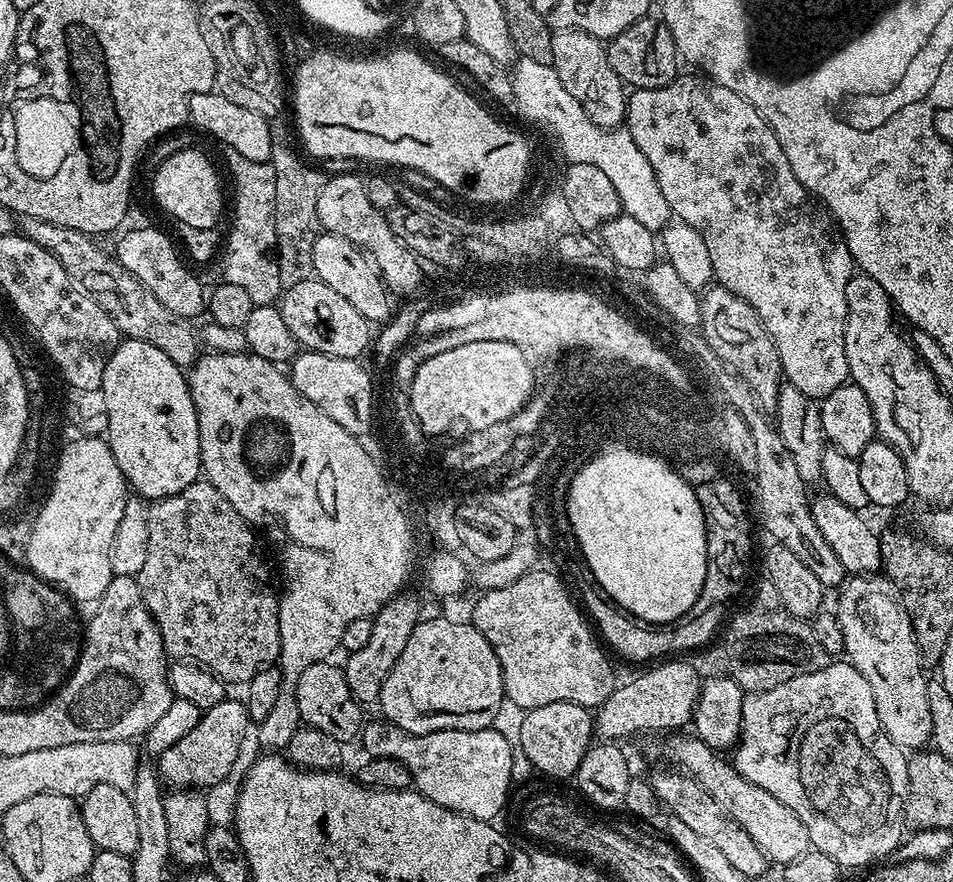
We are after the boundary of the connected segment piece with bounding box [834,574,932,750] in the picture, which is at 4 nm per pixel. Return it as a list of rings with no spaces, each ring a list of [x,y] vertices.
[[[864,574],[849,575],[840,584],[838,594],[840,597],[836,600],[834,615],[840,624],[840,633],[844,635],[843,655],[859,670],[862,678],[870,682],[870,690],[874,694],[874,706],[878,710],[878,722],[882,730],[888,735],[890,742],[894,742],[900,748],[927,749],[932,738],[930,702],[926,702],[929,677],[924,676],[926,668],[920,659],[920,648],[916,645],[916,636],[912,633],[912,623],[906,610],[890,591],[890,585],[884,578],[869,578]]]

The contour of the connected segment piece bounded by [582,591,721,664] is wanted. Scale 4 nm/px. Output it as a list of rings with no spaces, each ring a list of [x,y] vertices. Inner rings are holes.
[[[599,591],[596,592],[588,592],[584,596],[584,600],[582,599],[583,607],[586,609],[595,631],[599,633],[602,640],[602,635],[604,635],[605,641],[603,640],[603,643],[607,645],[609,649],[612,647],[622,659],[633,660],[636,664],[642,663],[643,660],[652,660],[648,662],[656,662],[661,658],[671,657],[673,654],[684,654],[687,648],[702,647],[703,644],[715,634],[716,623],[720,620],[719,615],[721,613],[713,610],[710,612],[700,612],[699,615],[697,615],[697,620],[692,620],[689,624],[681,623],[679,626],[660,627],[645,626],[643,623],[633,619],[631,615],[617,610]]]

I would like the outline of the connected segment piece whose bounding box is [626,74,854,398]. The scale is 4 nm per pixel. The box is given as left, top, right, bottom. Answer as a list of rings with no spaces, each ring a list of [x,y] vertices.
[[[703,74],[695,75],[681,75],[661,88],[635,89],[626,100],[626,131],[634,138],[638,150],[642,150],[642,154],[646,154],[646,158],[658,178],[662,198],[666,198],[668,203],[669,213],[675,214],[690,226],[694,226],[694,230],[700,232],[702,242],[706,242],[706,250],[710,250],[710,266],[715,283],[729,288],[743,300],[749,300],[758,310],[774,346],[778,346],[779,371],[784,372],[786,378],[784,380],[789,385],[796,387],[806,397],[831,396],[837,391],[836,387],[844,379],[847,381],[850,376],[844,359],[844,320],[848,316],[848,307],[844,298],[844,283],[854,274],[852,255],[844,245],[843,239],[834,231],[833,221],[827,211],[804,189],[802,182],[798,182],[794,170],[790,170],[786,150],[782,150],[782,142],[778,142],[774,130],[768,124],[768,119],[734,90],[722,86],[716,80]]]

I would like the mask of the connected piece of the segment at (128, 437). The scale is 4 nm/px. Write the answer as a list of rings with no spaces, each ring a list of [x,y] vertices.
[[[125,339],[114,350],[104,371],[102,393],[105,398],[106,439],[124,479],[131,491],[145,496],[148,502],[166,498],[186,490],[201,479],[200,431],[194,410],[192,395],[188,389],[188,377],[162,350],[150,342]]]

